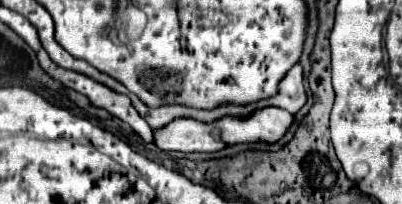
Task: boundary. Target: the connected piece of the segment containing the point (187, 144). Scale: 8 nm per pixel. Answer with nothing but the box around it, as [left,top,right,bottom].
[155,107,293,153]

